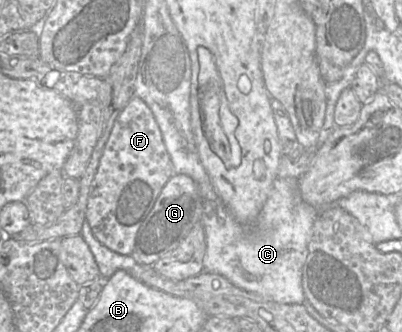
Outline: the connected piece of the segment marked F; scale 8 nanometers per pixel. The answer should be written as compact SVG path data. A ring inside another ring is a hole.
M133 96L115 120L90 187L85 220L95 238L116 253L131 255L143 220L173 175L152 110L140 97Z

